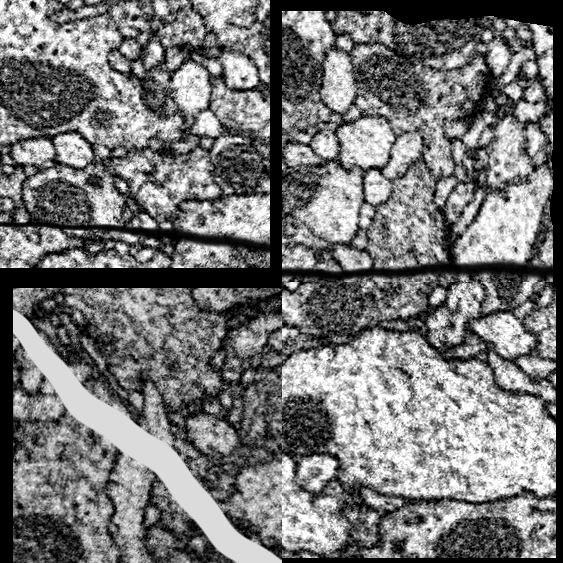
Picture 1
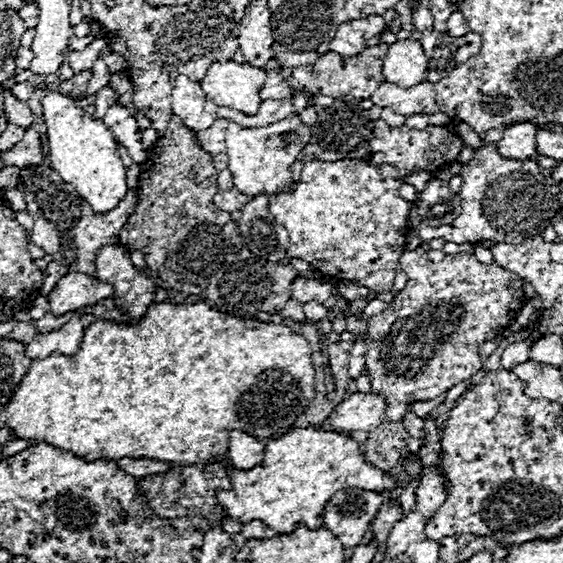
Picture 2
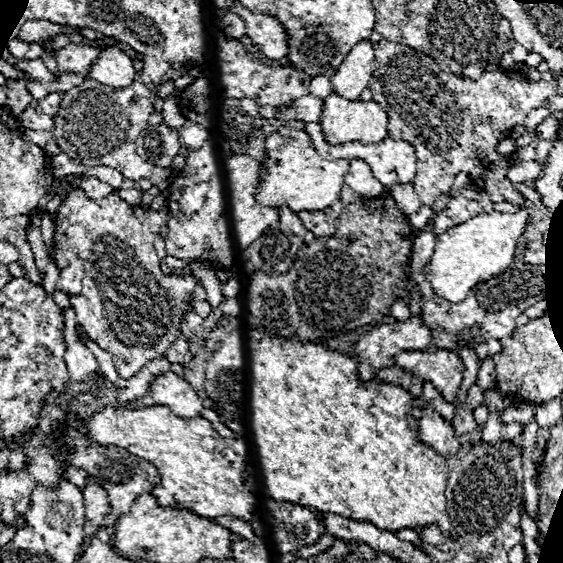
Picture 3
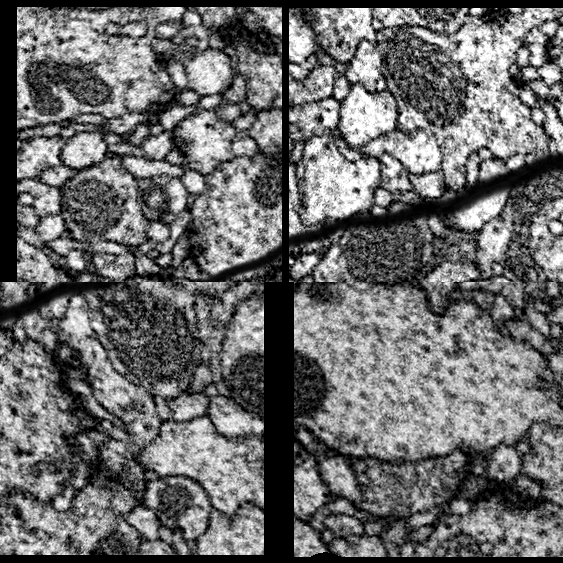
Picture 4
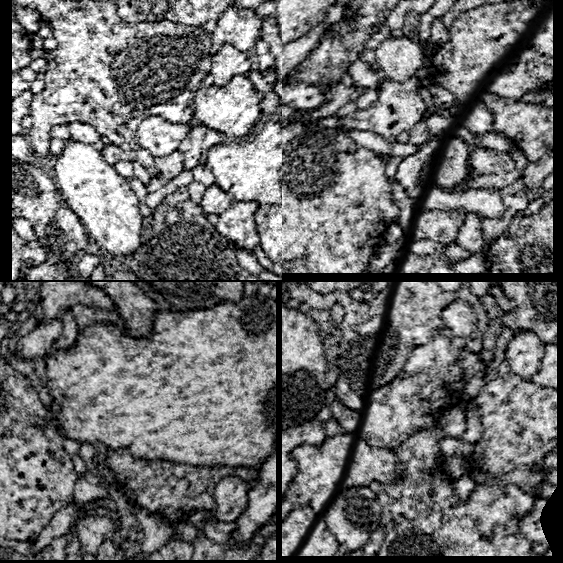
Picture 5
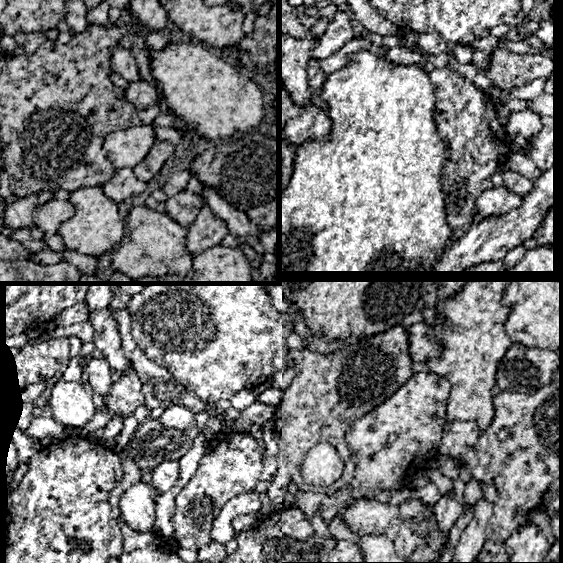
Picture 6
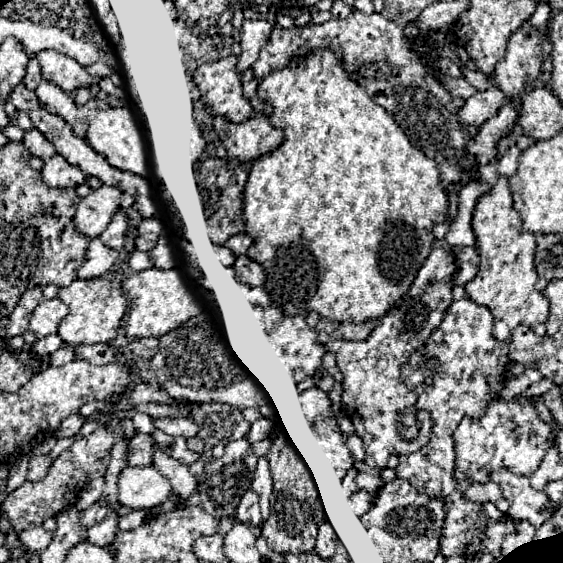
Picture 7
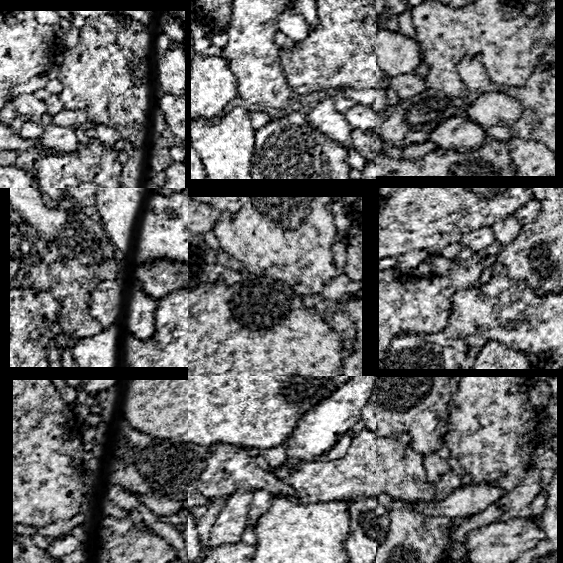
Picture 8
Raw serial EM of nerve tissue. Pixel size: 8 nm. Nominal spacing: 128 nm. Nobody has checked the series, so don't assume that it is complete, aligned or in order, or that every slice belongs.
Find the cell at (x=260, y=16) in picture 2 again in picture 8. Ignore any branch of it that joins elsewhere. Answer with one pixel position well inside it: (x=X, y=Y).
(x=173, y=69)

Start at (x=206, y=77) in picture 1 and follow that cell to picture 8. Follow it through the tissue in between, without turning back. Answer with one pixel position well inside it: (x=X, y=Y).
(x=397, y=54)

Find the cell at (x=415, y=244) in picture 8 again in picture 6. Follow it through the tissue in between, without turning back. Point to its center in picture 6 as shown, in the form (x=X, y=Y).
(x=232, y=466)

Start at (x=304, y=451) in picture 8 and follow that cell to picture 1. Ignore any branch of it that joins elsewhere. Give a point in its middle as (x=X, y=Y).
(x=145, y=329)

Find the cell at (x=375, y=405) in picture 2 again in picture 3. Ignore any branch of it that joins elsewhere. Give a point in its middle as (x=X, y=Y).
(x=171, y=391)

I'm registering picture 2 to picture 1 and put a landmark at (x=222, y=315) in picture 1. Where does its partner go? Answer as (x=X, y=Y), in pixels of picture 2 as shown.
(x=373, y=289)

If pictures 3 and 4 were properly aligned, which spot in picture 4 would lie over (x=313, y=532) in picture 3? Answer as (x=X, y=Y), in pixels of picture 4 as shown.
(x=446, y=486)

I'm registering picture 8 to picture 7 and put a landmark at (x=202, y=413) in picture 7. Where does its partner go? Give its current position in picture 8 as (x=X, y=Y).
(x=344, y=132)

